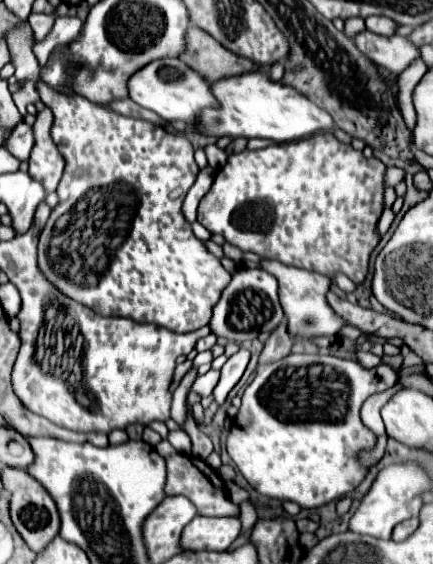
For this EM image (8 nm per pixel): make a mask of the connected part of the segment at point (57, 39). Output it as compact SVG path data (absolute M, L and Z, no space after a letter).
M59 16L51 28L51 32L33 46L33 52L39 60L39 64L45 64L45 60L49 58L49 52L55 48L55 46L61 46L61 44L69 44L73 42L79 32L81 32L81 26L83 22L77 18L77 16Z

